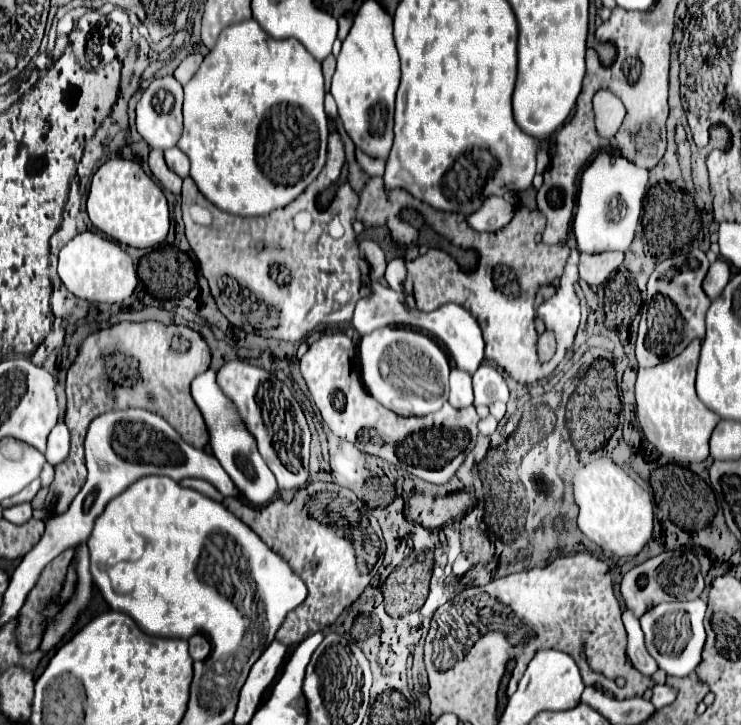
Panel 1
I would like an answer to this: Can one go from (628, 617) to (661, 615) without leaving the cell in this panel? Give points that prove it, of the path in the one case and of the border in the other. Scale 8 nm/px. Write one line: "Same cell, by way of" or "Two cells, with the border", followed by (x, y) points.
Two cells, with the border (640, 618), (640, 626), (644, 633), (647, 651), (657, 661), (660, 668)

